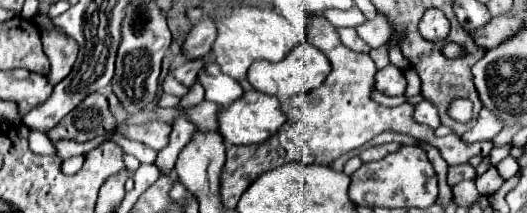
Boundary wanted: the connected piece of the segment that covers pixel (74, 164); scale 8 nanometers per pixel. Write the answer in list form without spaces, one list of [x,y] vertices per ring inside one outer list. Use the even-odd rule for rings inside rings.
[[[84,156],[68,158],[68,160],[64,160],[64,164],[62,164],[62,172],[64,172],[66,176],[72,176],[72,174],[76,174],[76,172],[82,168],[82,162],[84,162]]]

